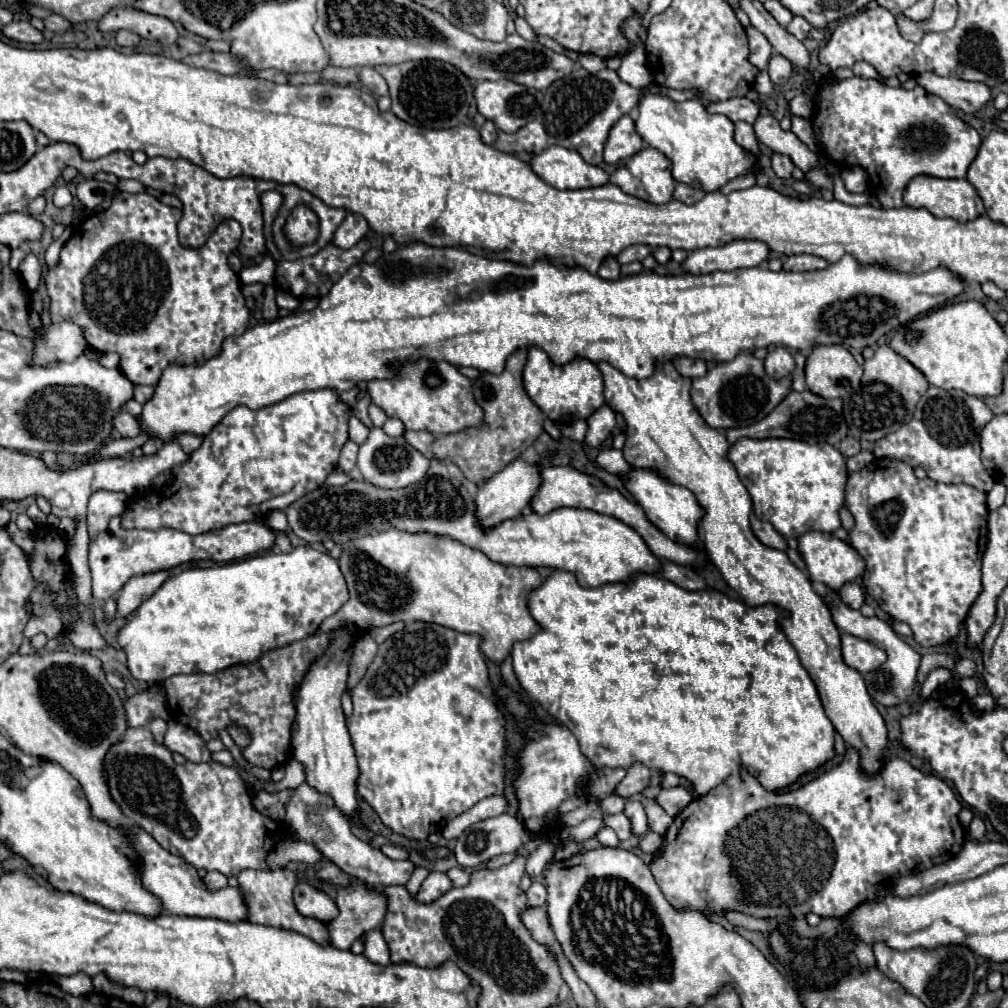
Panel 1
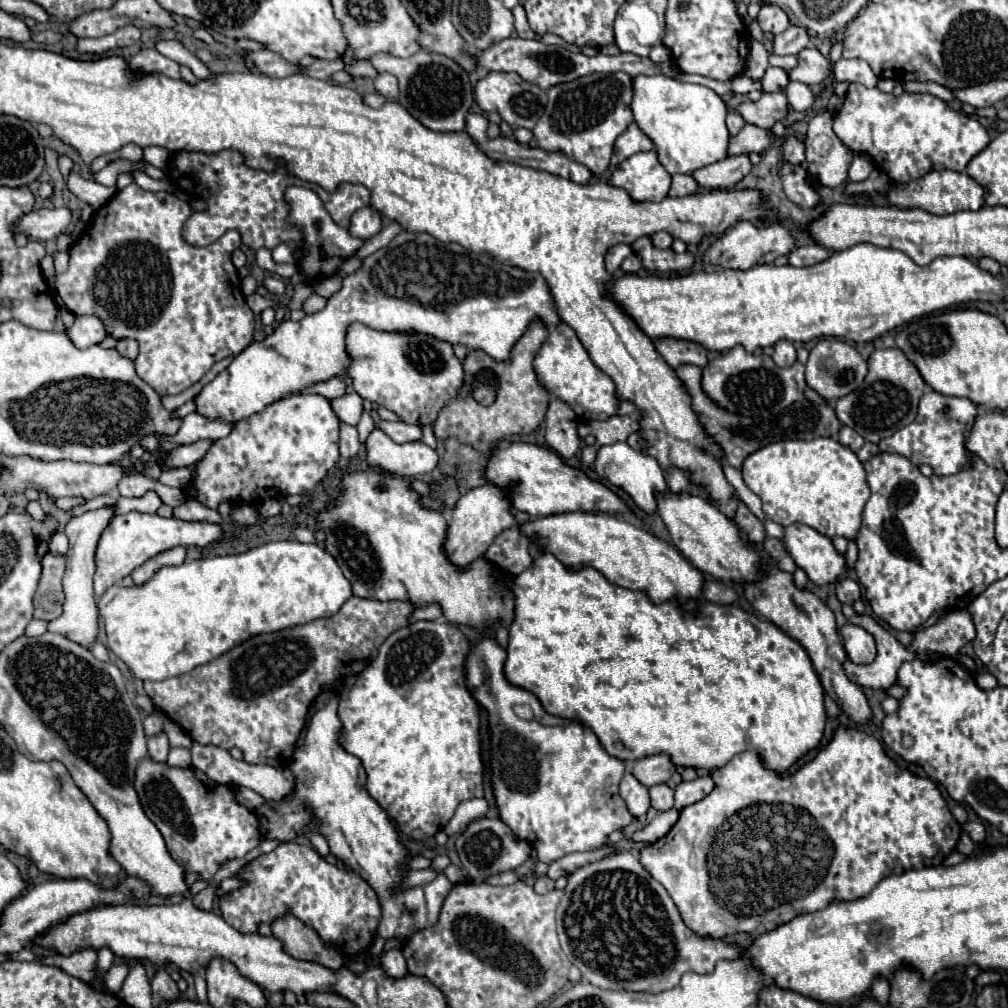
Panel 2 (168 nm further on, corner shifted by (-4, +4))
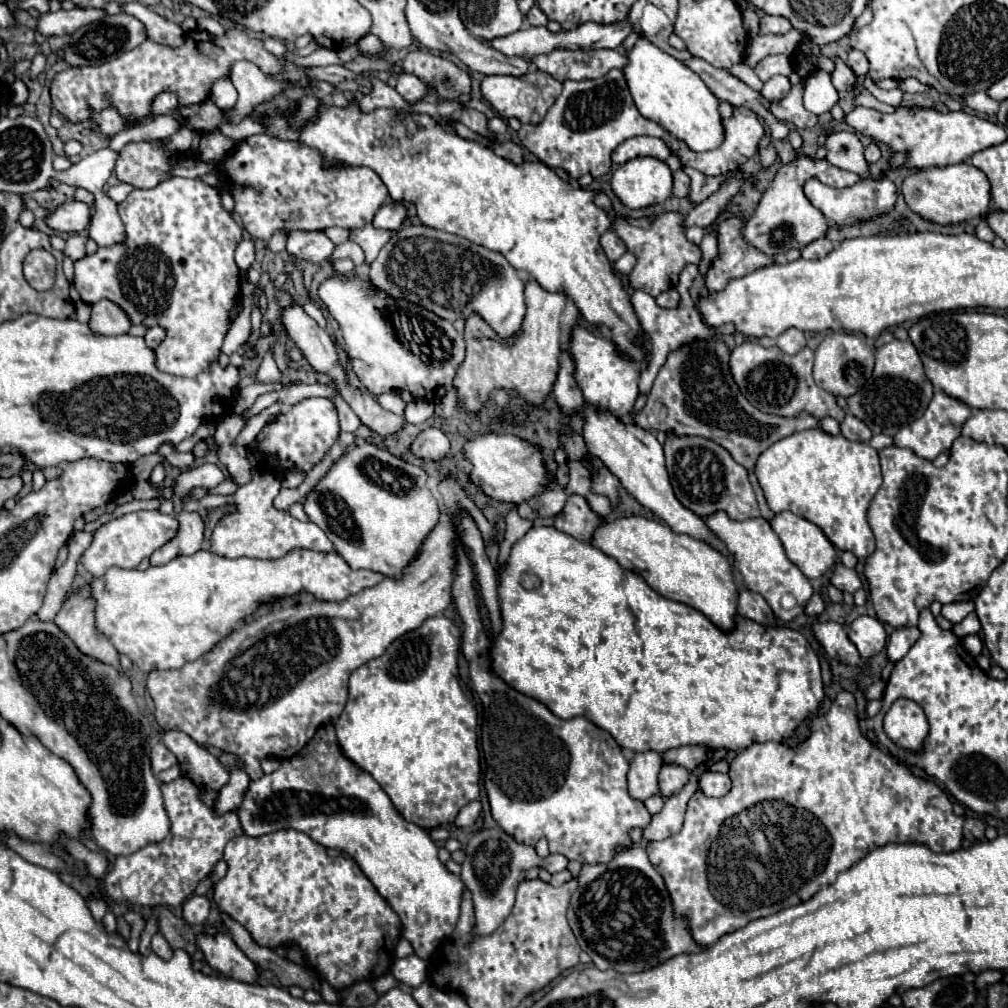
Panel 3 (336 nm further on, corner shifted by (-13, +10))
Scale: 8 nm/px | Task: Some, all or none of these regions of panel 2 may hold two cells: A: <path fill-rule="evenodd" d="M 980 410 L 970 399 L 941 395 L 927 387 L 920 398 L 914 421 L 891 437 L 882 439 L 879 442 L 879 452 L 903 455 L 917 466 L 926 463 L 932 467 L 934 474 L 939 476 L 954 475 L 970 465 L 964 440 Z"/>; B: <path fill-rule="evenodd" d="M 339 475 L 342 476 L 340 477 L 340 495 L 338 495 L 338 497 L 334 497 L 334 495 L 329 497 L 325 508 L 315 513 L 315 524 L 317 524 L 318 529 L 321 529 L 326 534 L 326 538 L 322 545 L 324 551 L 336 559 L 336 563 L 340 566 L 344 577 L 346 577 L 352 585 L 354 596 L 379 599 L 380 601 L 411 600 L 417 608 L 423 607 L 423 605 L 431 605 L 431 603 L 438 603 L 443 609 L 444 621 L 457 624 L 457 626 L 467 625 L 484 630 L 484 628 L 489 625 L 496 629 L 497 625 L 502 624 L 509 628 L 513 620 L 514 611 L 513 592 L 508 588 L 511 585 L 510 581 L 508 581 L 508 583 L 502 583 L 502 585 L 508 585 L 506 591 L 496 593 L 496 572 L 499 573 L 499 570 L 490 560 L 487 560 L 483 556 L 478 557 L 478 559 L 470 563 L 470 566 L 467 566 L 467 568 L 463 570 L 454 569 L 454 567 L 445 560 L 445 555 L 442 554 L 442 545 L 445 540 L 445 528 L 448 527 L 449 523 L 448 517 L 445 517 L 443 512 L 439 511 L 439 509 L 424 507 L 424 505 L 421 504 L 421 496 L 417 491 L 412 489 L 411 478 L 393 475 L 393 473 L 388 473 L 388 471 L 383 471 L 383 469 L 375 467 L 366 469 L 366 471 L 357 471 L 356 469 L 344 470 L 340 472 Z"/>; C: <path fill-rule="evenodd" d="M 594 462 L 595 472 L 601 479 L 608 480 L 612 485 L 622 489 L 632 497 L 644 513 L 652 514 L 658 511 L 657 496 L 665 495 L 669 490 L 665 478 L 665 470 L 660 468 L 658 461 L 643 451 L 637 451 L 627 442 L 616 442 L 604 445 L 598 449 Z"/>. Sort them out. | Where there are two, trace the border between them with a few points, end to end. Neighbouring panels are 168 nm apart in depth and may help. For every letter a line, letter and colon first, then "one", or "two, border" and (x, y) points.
A: one
B: one
C: one

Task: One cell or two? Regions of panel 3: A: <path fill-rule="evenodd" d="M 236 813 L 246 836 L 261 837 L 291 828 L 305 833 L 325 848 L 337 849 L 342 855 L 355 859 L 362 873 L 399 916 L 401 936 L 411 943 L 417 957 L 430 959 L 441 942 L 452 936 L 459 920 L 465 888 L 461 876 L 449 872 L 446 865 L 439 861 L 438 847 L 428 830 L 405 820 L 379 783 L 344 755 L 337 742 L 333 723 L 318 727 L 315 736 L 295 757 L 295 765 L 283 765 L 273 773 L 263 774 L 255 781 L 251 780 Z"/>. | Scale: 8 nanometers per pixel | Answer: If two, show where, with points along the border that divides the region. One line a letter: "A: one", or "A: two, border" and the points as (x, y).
A: one

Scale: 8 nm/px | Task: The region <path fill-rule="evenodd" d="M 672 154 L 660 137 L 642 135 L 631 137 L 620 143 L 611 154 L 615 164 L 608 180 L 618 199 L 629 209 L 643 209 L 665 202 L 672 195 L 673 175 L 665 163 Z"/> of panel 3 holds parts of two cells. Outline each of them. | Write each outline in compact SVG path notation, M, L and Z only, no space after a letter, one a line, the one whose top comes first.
M642 135L631 137L620 143L611 154L611 159L615 166L618 166L635 157L657 157L658 160L665 161L671 154L671 149L660 137Z
M635 157L615 166L608 180L621 203L633 210L663 203L673 190L671 169L657 157Z

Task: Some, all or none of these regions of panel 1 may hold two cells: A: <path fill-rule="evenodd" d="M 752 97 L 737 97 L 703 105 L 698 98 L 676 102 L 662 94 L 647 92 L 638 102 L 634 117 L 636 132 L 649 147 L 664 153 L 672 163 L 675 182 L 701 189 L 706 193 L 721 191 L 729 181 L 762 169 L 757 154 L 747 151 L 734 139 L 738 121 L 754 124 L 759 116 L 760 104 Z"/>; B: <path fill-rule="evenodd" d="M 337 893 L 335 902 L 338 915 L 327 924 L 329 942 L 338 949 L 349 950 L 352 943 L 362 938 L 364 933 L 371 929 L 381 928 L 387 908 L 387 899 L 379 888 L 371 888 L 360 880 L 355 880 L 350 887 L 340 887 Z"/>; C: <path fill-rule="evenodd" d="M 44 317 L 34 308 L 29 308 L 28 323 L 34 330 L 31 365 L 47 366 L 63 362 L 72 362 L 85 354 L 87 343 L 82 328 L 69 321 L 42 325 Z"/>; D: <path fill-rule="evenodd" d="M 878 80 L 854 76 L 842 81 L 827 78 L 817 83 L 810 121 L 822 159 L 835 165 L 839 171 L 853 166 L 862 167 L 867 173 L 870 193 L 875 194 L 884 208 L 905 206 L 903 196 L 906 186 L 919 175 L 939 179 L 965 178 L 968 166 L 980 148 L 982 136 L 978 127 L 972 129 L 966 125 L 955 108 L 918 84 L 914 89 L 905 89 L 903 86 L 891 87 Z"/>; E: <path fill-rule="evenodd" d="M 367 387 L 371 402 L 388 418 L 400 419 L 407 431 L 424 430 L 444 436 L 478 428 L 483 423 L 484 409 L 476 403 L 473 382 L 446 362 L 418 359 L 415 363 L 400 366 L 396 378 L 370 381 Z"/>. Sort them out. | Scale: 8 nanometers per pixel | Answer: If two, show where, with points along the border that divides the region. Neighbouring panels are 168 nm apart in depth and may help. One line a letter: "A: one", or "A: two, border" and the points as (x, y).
A: two, border (706, 107), (709, 113), (725, 114), (735, 123)
B: one
C: one
D: one
E: one

